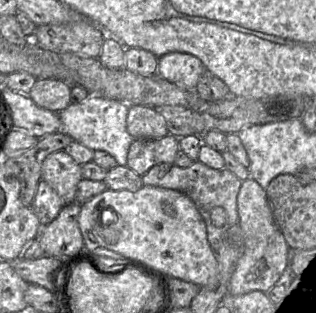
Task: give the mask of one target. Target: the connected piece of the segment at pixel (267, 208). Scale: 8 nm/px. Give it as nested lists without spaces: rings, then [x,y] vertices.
[[[248,178],[242,182],[237,196],[237,210],[239,225],[244,233],[245,247],[231,278],[230,297],[255,290],[273,290],[274,286],[282,279],[293,278],[295,249],[290,248],[284,233],[274,218],[266,190],[254,179]]]

